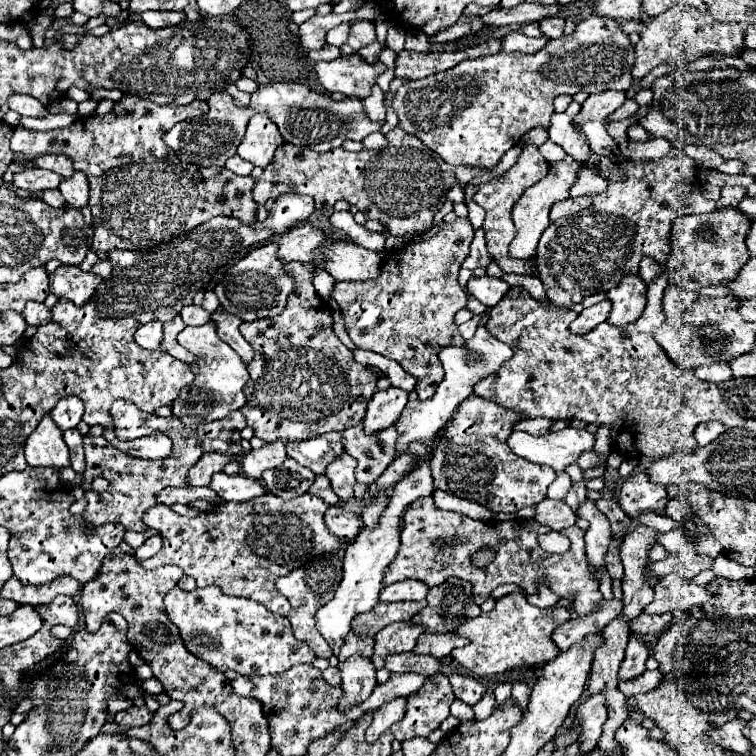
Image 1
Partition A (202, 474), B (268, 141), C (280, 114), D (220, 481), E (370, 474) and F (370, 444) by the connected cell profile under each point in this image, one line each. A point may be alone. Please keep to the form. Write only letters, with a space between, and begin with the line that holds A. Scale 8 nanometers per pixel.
A
B
C
D
E F

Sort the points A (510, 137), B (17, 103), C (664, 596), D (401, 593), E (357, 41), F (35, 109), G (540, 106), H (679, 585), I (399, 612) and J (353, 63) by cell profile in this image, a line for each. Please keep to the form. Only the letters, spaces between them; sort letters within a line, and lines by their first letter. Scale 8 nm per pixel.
A G
B F
C H
D
E
I
J

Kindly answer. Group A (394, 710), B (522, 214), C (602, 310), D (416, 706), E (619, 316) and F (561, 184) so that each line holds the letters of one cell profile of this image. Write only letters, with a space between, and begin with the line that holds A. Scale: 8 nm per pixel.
A
B F
C
D
E

